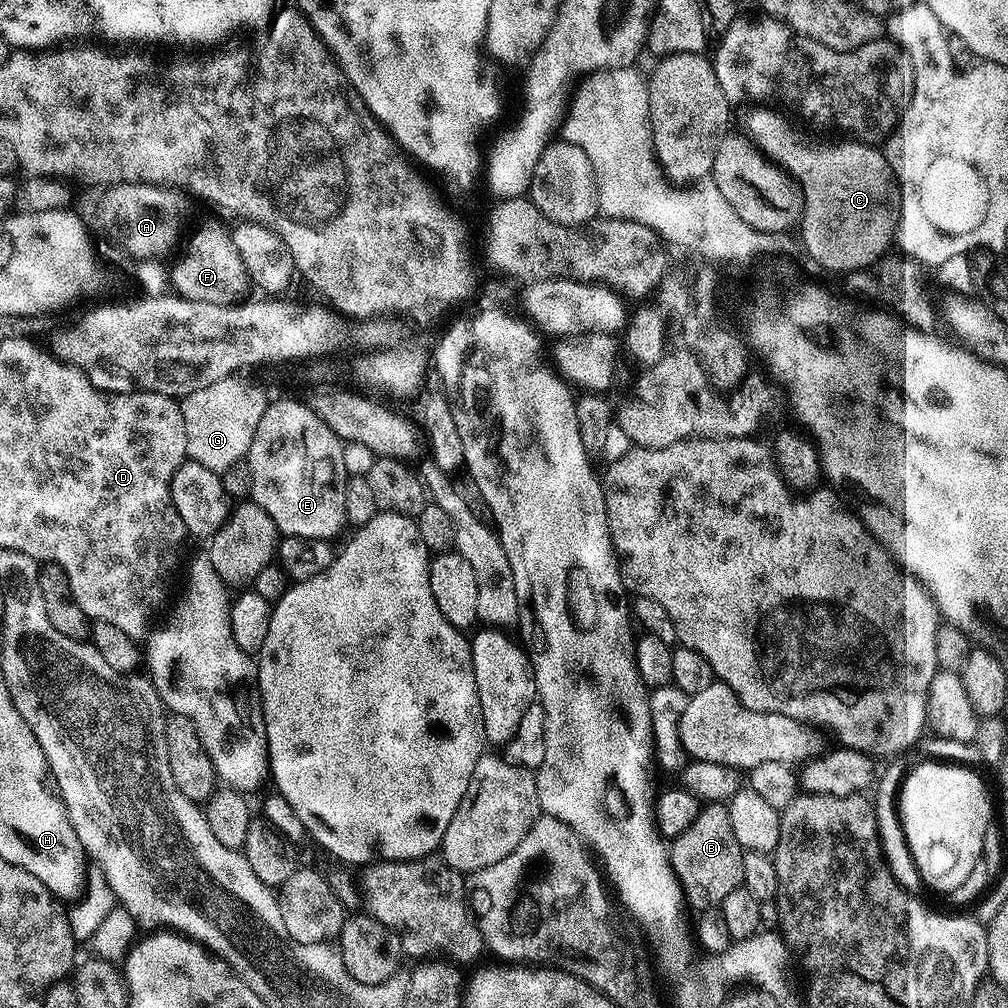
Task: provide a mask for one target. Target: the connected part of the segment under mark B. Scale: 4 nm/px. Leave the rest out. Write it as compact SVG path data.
M705 803L698 818L670 844L672 869L684 891L687 907L695 910L719 908L726 894L744 883L744 854L744 849L738 846L738 838L734 838L727 803Z

